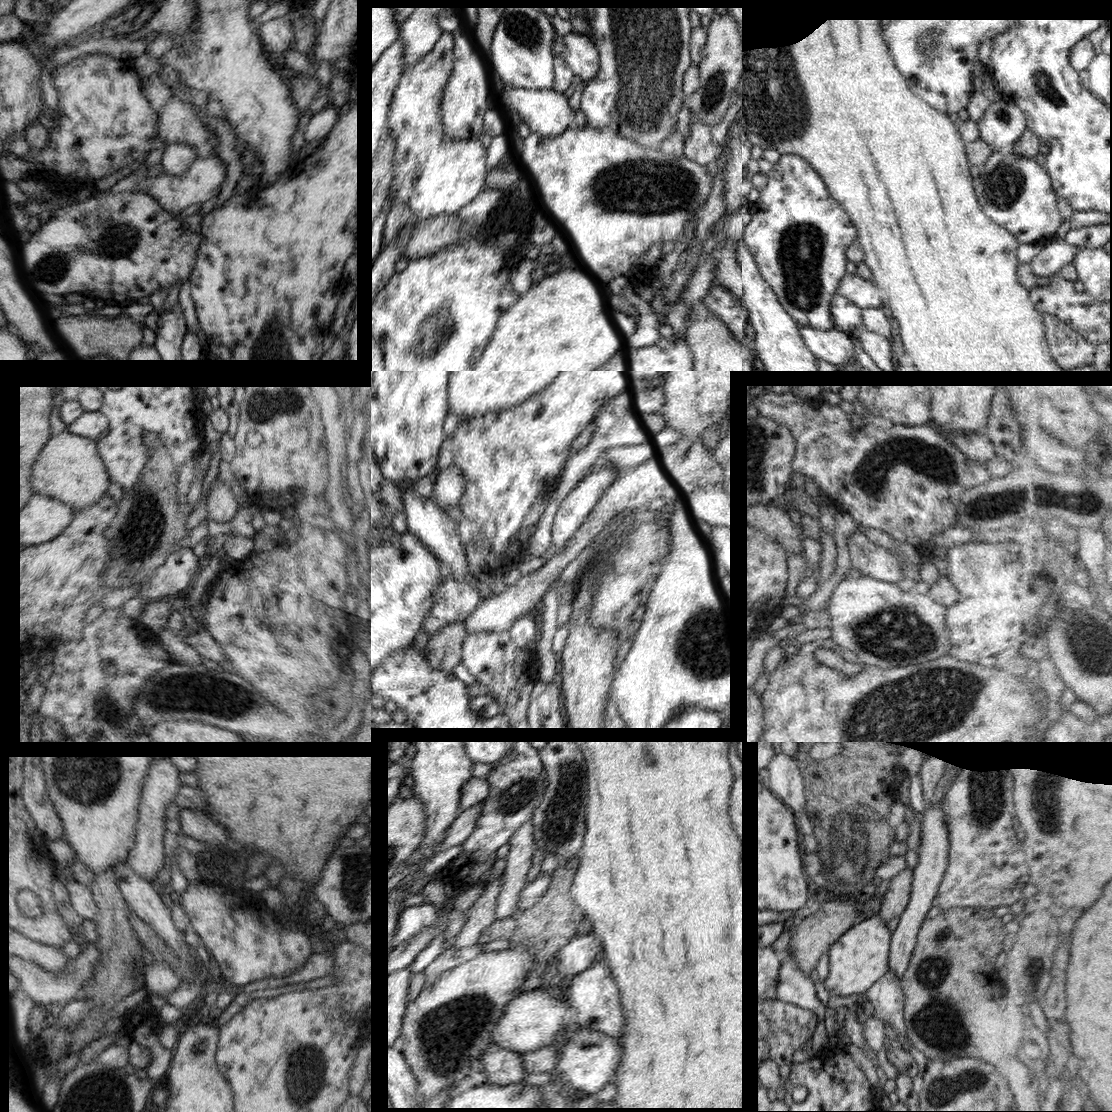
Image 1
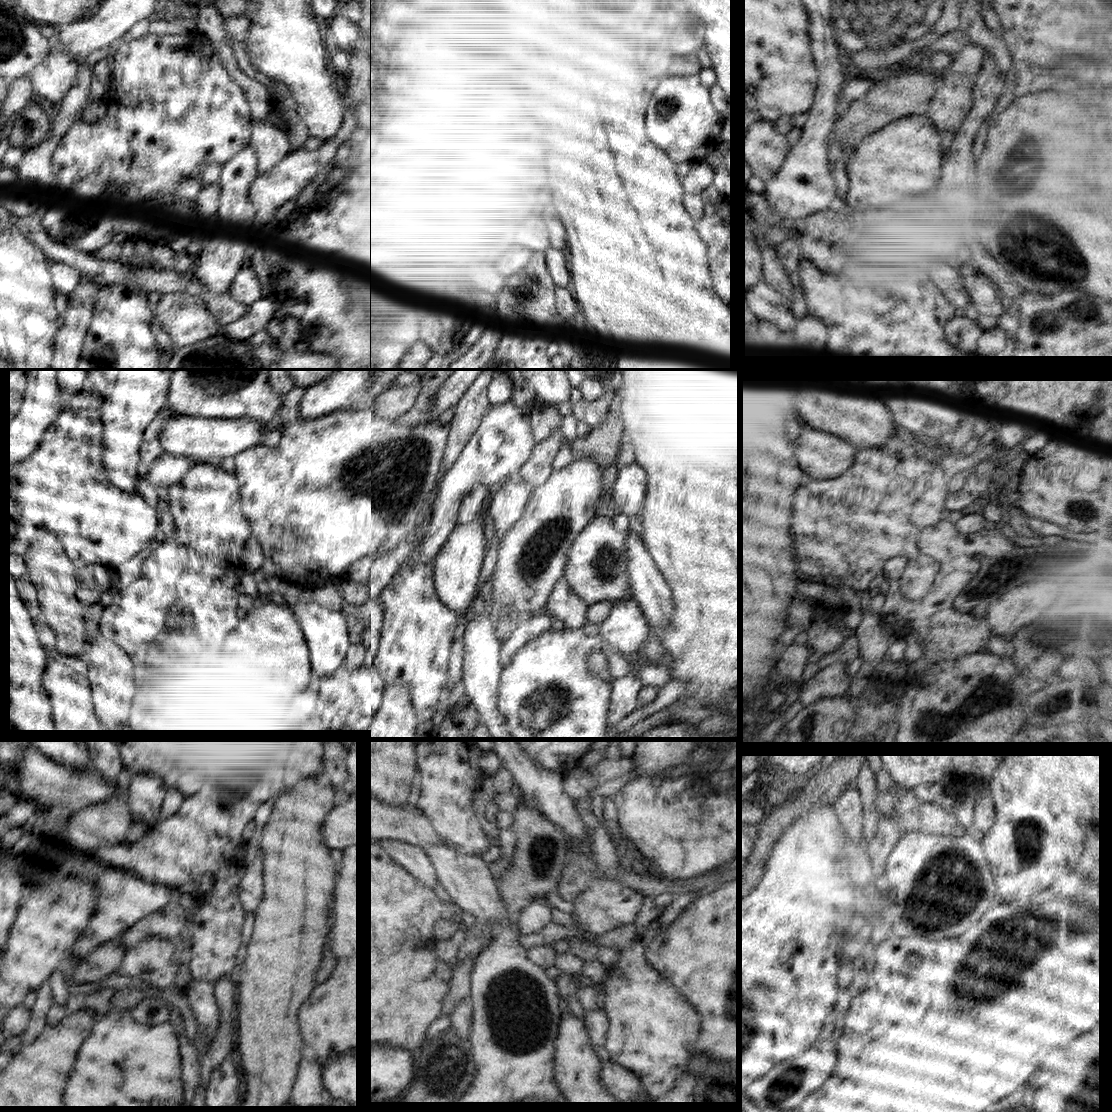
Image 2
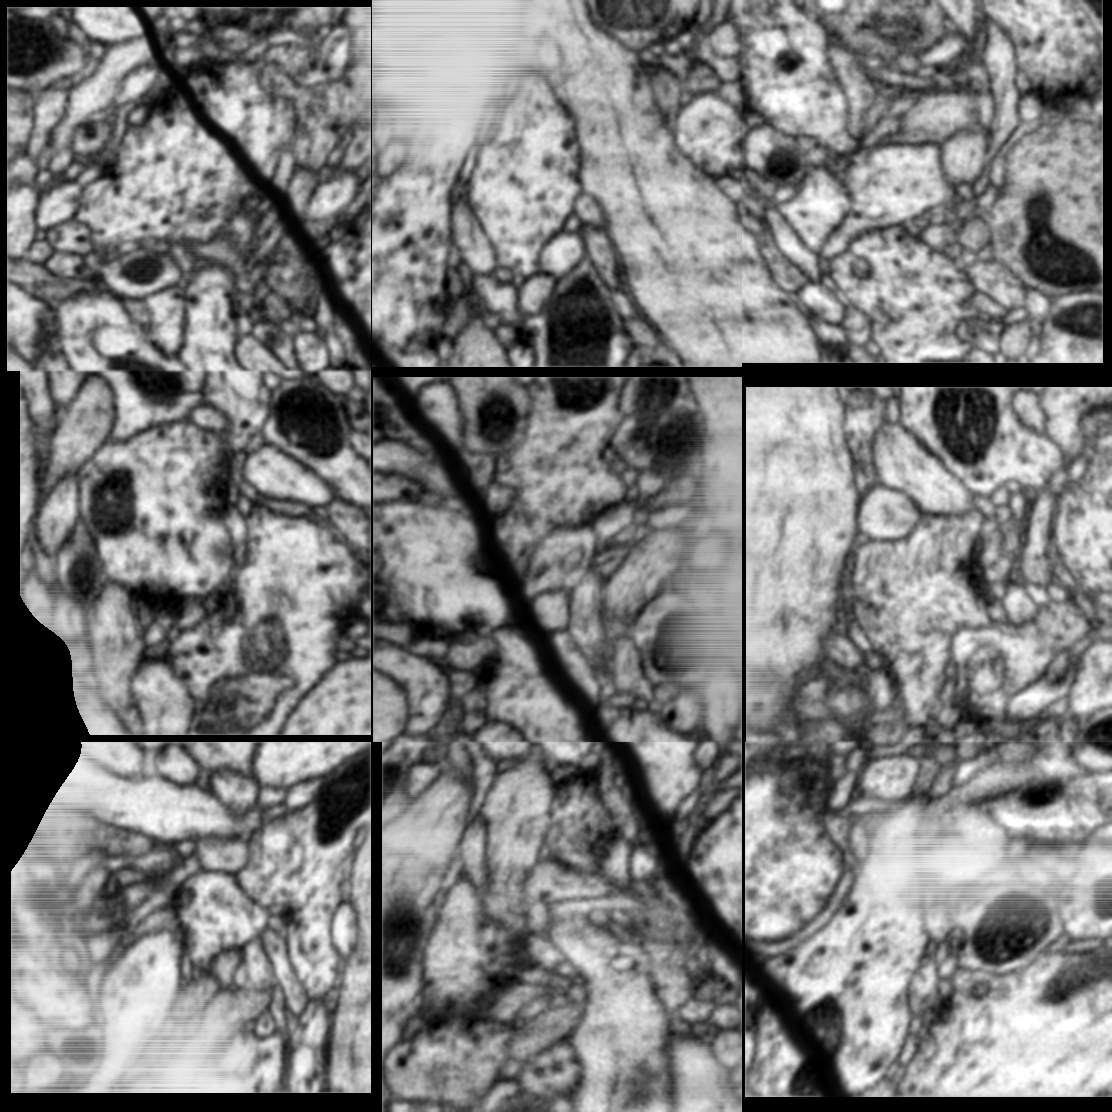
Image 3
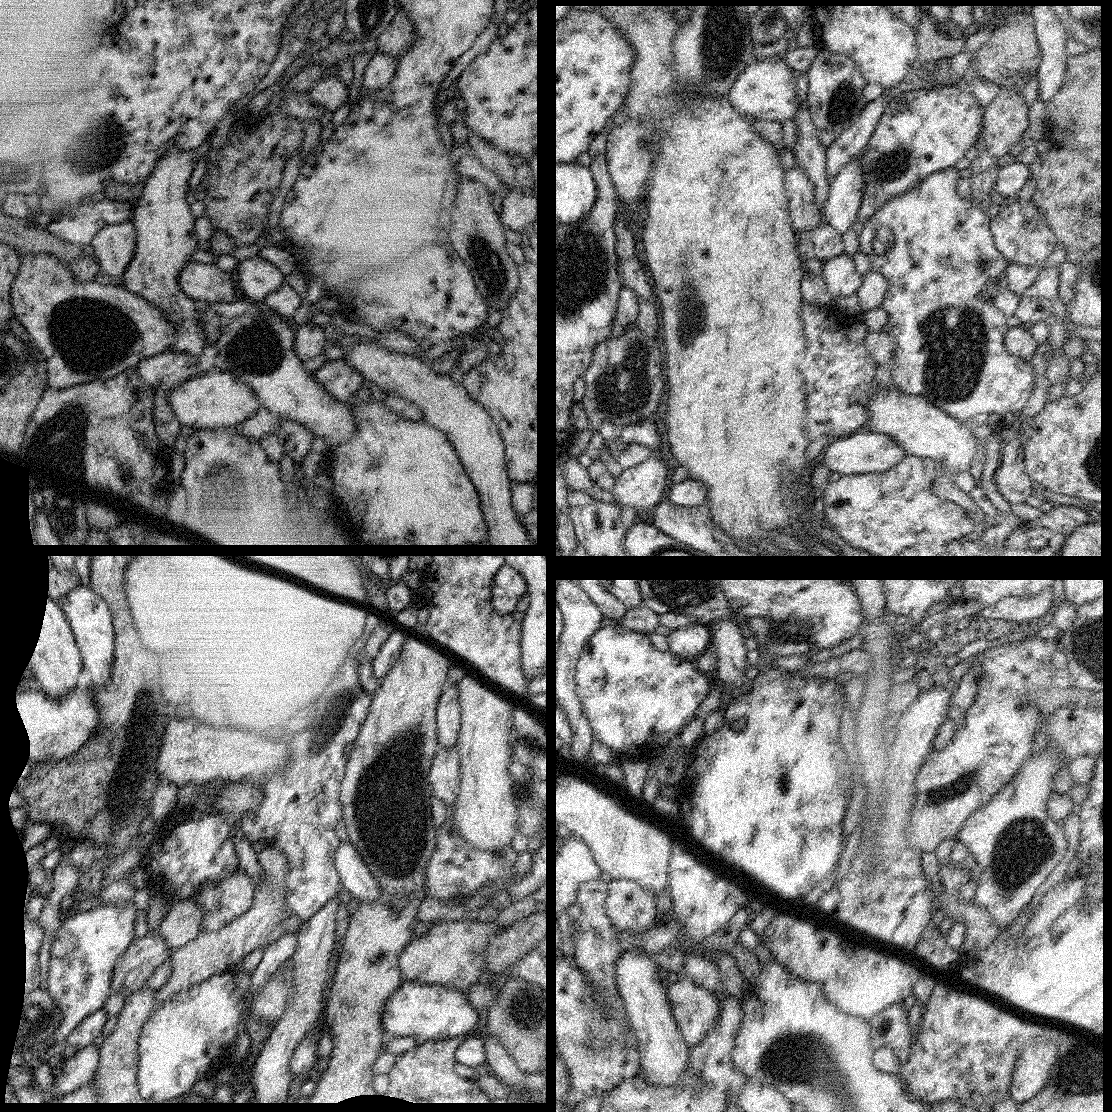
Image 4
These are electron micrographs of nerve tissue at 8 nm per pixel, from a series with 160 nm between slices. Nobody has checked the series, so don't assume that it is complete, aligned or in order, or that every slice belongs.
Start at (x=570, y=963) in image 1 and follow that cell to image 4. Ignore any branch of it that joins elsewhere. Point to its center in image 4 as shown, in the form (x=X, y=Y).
(x=691, y=493)

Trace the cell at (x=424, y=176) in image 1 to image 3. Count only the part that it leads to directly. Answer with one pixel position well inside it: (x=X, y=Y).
(x=154, y=510)

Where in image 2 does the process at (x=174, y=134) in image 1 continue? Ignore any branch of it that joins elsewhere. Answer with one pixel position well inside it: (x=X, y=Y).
(x=272, y=145)

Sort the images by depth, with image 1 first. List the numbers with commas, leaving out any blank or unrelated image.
1, 2, 3, 4

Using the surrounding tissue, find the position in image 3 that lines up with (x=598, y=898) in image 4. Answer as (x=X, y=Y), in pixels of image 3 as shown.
(x=628, y=965)

